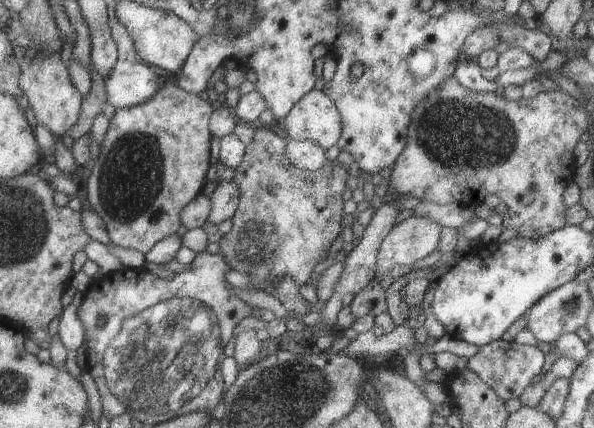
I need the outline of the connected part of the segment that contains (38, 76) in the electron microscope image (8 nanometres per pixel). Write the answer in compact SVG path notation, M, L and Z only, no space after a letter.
M60 52L43 58L35 57L27 69L21 70L19 84L34 110L38 124L45 126L51 134L62 137L73 124L77 124L83 96L75 88Z

